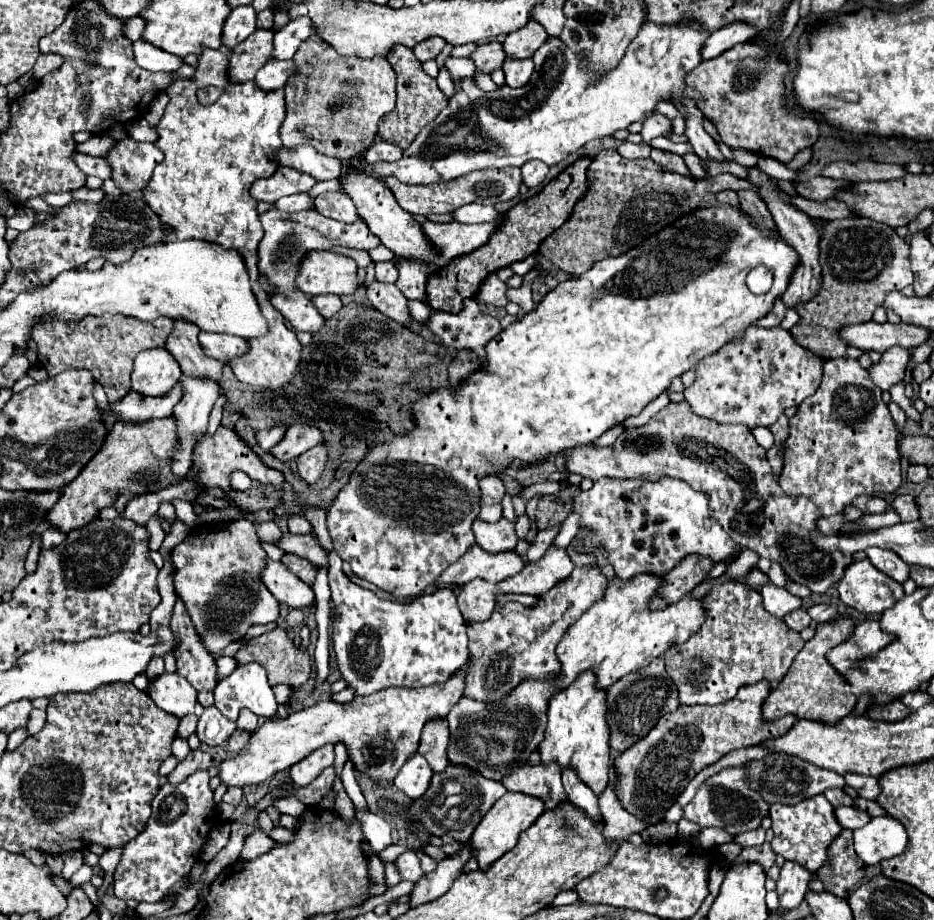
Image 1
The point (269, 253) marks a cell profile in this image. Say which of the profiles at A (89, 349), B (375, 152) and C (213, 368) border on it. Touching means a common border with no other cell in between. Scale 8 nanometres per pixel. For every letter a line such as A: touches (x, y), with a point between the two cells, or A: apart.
A: apart
B: apart
C: apart

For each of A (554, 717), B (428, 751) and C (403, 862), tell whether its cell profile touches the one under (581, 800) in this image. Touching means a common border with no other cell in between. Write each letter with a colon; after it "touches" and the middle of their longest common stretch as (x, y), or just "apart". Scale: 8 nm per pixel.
A: touches (580, 780)
B: apart
C: apart

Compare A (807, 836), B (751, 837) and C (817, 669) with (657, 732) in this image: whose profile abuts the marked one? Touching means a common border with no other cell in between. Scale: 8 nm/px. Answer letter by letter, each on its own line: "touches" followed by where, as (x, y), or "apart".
A: apart
B: apart
C: touches (774, 719)

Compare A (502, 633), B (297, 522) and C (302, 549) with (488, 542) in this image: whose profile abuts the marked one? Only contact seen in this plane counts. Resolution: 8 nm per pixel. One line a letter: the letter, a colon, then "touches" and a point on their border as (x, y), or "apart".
A: apart
B: apart
C: apart

